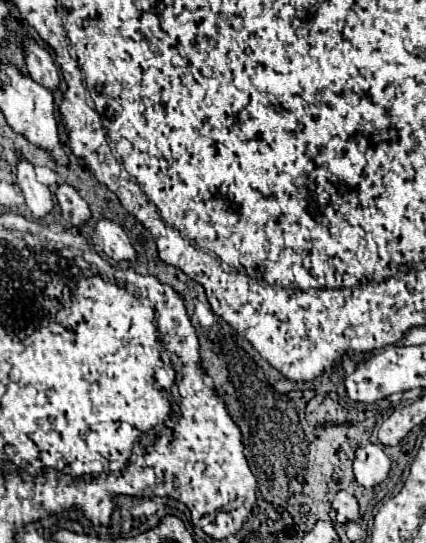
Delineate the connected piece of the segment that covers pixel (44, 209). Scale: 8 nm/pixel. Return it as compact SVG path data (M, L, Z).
M26 161L18 163L18 187L24 193L26 207L34 219L42 219L52 211L52 193L46 185L36 181L34 167Z

